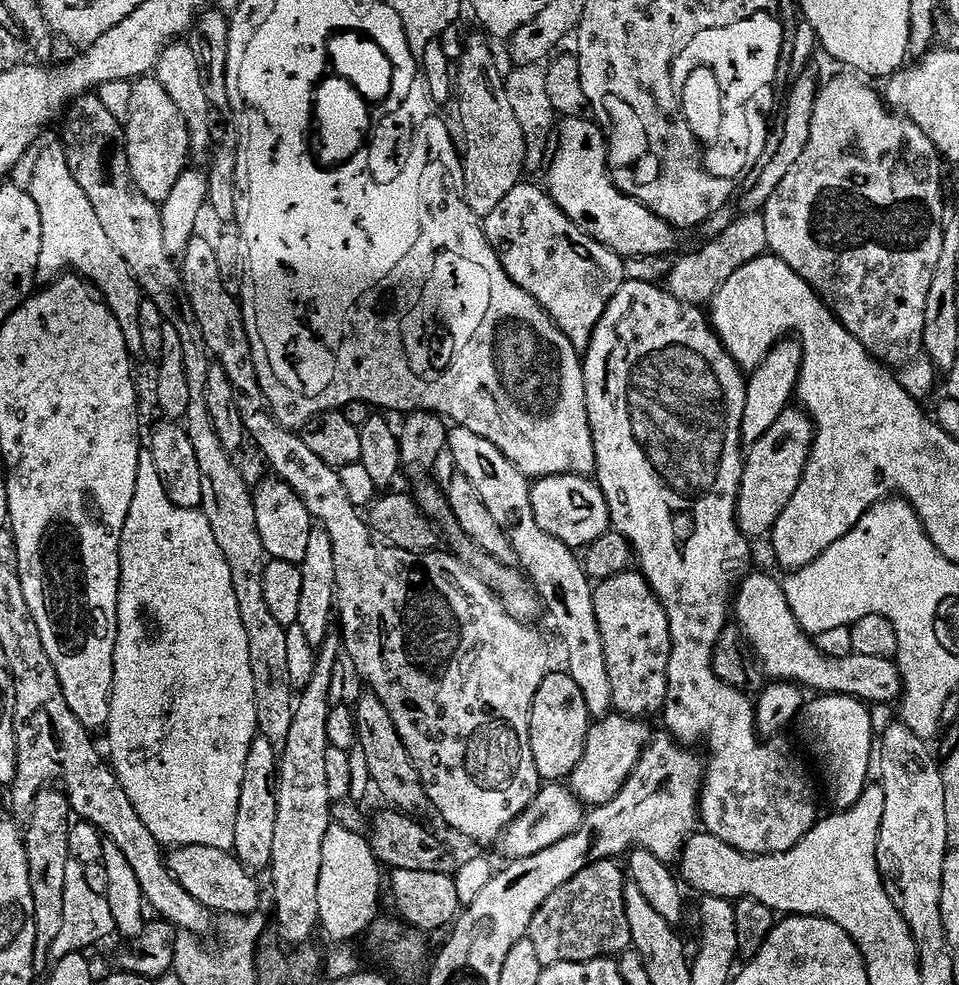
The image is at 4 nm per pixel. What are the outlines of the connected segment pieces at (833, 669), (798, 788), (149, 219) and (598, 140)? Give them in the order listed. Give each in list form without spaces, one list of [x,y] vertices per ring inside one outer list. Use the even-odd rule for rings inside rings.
[[[760,572],[746,576],[734,592],[734,620],[744,633],[759,667],[767,675],[769,672],[773,681],[799,684],[805,690],[813,688],[816,694],[855,696],[872,706],[888,706],[899,701],[902,681],[895,659],[870,658],[870,654],[827,656],[804,631],[798,618],[794,618],[794,610],[790,610],[786,602],[784,586],[779,579],[776,581]]]
[[[625,279],[618,294],[614,294],[610,306],[606,306],[606,310],[594,330],[588,351],[582,356],[584,385],[586,386],[586,410],[594,438],[594,458],[596,459],[594,480],[599,484],[606,502],[609,503],[611,527],[628,540],[635,559],[637,561],[640,559],[639,571],[662,602],[670,622],[672,649],[668,663],[668,693],[662,709],[664,724],[669,729],[665,729],[685,746],[696,746],[699,740],[705,740],[708,743],[704,782],[700,785],[699,823],[702,825],[703,831],[709,832],[711,836],[722,838],[722,842],[726,842],[726,846],[734,846],[734,850],[745,852],[747,856],[769,856],[771,852],[788,852],[794,846],[798,846],[798,842],[802,842],[802,838],[806,838],[808,831],[818,823],[816,792],[812,789],[811,782],[796,769],[795,762],[782,749],[775,748],[772,745],[775,743],[762,742],[762,737],[756,730],[756,709],[753,701],[747,700],[744,697],[747,695],[741,689],[732,688],[726,682],[722,682],[712,669],[712,651],[729,623],[730,597],[737,587],[738,577],[741,575],[740,563],[747,558],[748,544],[750,544],[749,537],[740,533],[740,527],[736,521],[736,499],[740,493],[740,483],[746,459],[746,452],[740,439],[740,427],[742,426],[742,414],[746,410],[748,386],[745,373],[736,365],[732,355],[722,346],[722,342],[717,338],[716,332],[712,328],[709,317],[705,313],[703,316],[700,312],[703,311],[697,305],[682,303],[681,300],[670,295],[660,284],[647,284],[629,279]]]
[[[99,95],[79,96],[72,101],[63,120],[62,143],[74,182],[86,190],[86,198],[90,198],[90,206],[94,206],[94,214],[98,214],[98,222],[102,222],[106,238],[114,242],[114,250],[118,250],[126,266],[130,266],[132,276],[140,283],[141,293],[152,300],[158,310],[162,310],[165,324],[178,330],[178,338],[182,342],[182,366],[186,366],[186,382],[190,385],[186,427],[190,446],[194,446],[194,455],[198,457],[198,466],[202,470],[202,510],[214,530],[214,538],[218,538],[226,566],[230,566],[238,610],[244,610],[242,616],[246,616],[242,622],[250,642],[256,726],[259,735],[264,736],[270,746],[283,750],[286,738],[290,738],[290,726],[296,713],[286,654],[287,628],[274,619],[274,614],[270,614],[266,590],[262,590],[266,553],[262,546],[262,534],[258,534],[258,518],[254,518],[253,489],[250,484],[248,488],[239,466],[232,461],[235,460],[233,453],[222,446],[222,438],[218,438],[218,430],[214,430],[214,418],[210,418],[210,410],[206,407],[206,374],[210,374],[214,360],[202,338],[202,326],[198,326],[194,306],[190,306],[177,261],[170,250],[166,250],[166,238],[162,238],[161,205],[148,200],[133,184],[132,175],[128,172],[125,125],[114,118],[106,106],[102,106]]]
[[[570,116],[559,121],[547,172],[546,191],[552,201],[587,236],[604,244],[611,252],[627,258],[665,256],[675,250],[677,229],[616,187],[608,167],[608,142],[600,125],[591,119]]]

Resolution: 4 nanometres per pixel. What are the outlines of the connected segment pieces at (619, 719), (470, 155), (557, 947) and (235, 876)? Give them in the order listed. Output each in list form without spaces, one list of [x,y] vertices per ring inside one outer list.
[[[609,714],[599,717],[589,727],[584,753],[578,766],[574,766],[570,777],[572,793],[580,797],[581,804],[597,806],[610,803],[622,790],[622,786],[626,786],[634,766],[638,766],[640,755],[644,753],[648,741],[654,736],[654,732],[644,724],[647,723],[640,718]]]
[[[480,32],[465,39],[464,53],[456,62],[454,72],[454,92],[460,95],[460,124],[464,127],[464,144],[462,140],[462,163],[464,166],[464,201],[470,206],[470,210],[481,218],[489,216],[514,190],[514,186],[521,183],[523,172],[526,172],[528,151],[526,142],[522,138],[522,126],[518,126],[518,118],[514,118],[514,110],[510,110],[510,98],[506,98],[504,89],[504,76],[500,72],[496,58],[489,46],[487,37]]]
[[[615,859],[588,864],[581,873],[574,875],[574,878],[571,878],[564,886],[555,890],[554,894],[551,894],[534,914],[526,939],[534,942],[534,950],[538,954],[541,969],[552,967],[556,963],[582,963],[604,957],[616,958],[632,948],[630,922],[626,922],[626,902],[624,901],[626,872],[621,865],[619,868],[618,864]]]
[[[214,846],[173,847],[167,853],[166,863],[182,890],[186,890],[190,898],[209,908],[213,914],[222,912],[227,917],[261,911],[260,884],[252,877],[255,875],[249,868],[232,852],[223,852]]]

